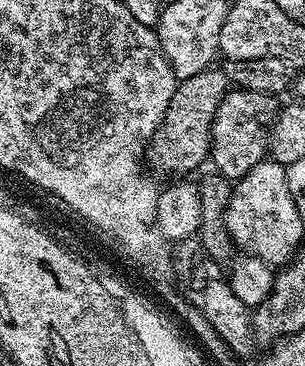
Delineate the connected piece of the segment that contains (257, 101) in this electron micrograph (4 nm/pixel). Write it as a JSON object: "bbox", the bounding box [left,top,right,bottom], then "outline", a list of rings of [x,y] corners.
{"bbox":[209,88,279,183],"outline":[[[230,88],[225,98],[219,103],[213,120],[213,138],[209,144],[211,165],[221,176],[231,183],[236,183],[251,167],[266,160],[269,153],[269,138],[279,112],[278,98],[274,94],[263,94]]]}

